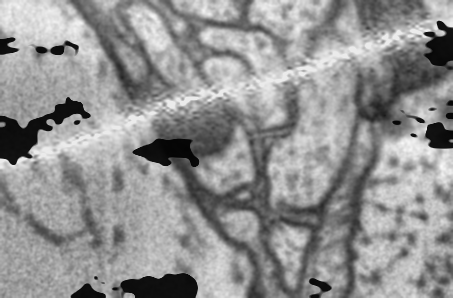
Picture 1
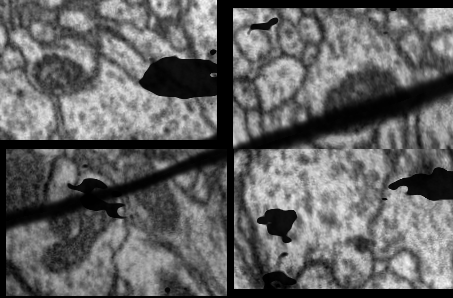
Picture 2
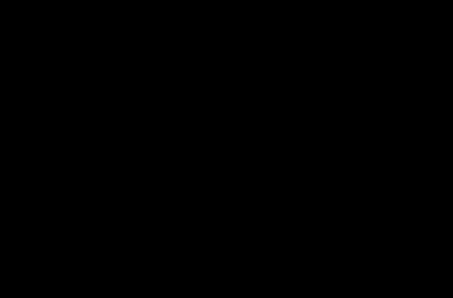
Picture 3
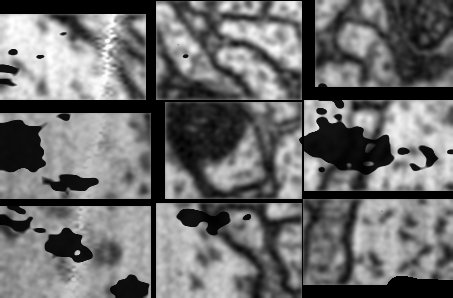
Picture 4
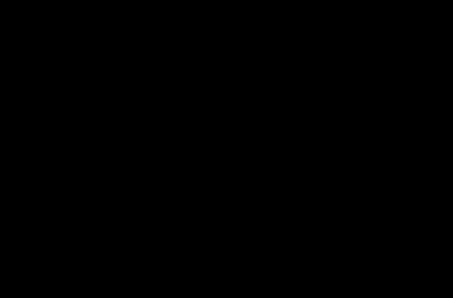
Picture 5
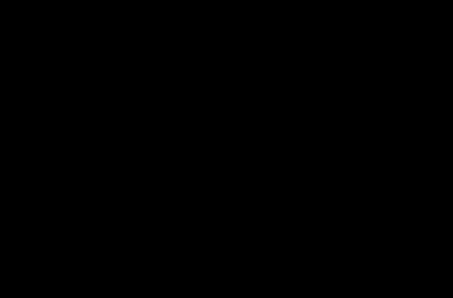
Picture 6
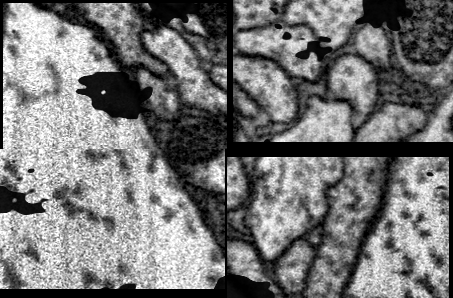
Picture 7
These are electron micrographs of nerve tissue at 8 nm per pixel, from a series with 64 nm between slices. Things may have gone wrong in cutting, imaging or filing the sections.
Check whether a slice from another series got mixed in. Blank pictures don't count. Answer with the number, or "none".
2

